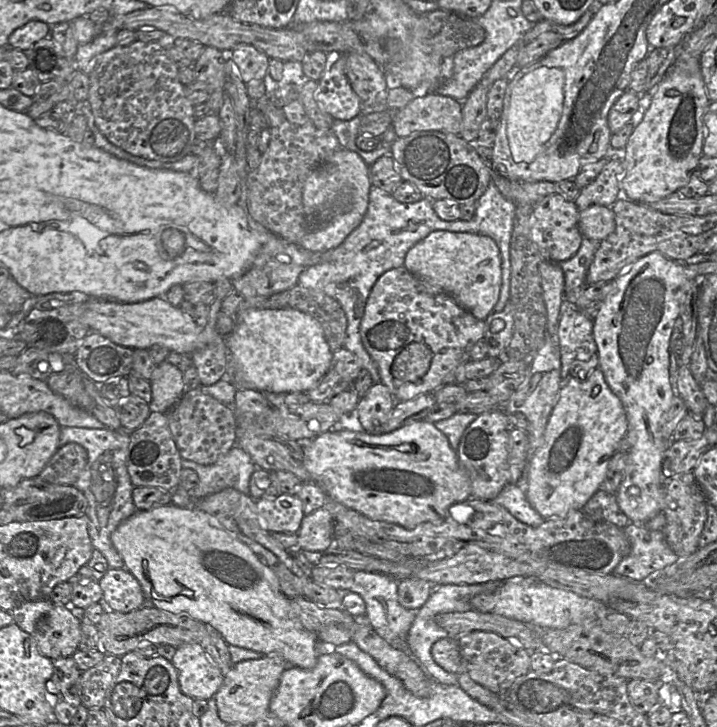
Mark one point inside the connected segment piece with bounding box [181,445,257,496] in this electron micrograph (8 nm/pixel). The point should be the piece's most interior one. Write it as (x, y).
(234, 469)

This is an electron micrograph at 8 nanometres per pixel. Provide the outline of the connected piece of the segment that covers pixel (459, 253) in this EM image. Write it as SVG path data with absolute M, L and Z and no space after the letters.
M433 231L412 246L403 266L412 273L429 294L444 293L479 320L485 320L493 312L501 290L501 254L496 242L489 236L470 232Z

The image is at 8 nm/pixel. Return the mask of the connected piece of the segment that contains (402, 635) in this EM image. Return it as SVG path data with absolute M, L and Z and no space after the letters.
M355 571L348 592L358 594L365 603L365 616L373 630L390 646L407 651L406 638L418 611L402 607L398 601L398 579L375 572Z

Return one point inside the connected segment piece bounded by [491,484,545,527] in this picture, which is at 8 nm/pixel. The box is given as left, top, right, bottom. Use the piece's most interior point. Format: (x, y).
(512, 497)

